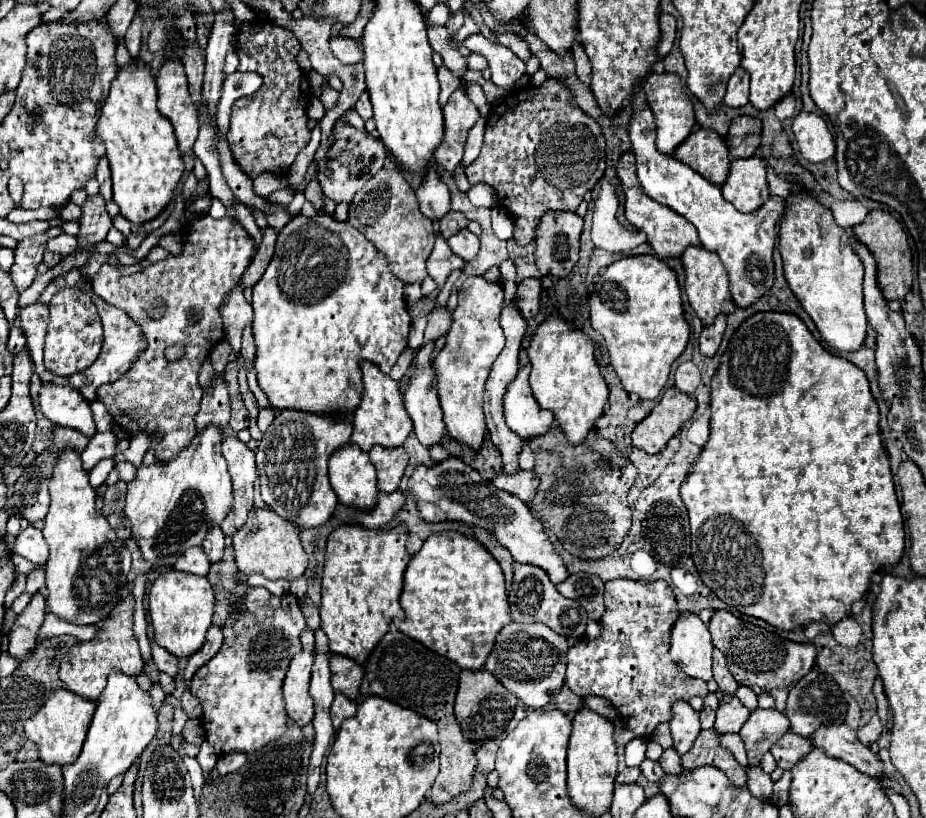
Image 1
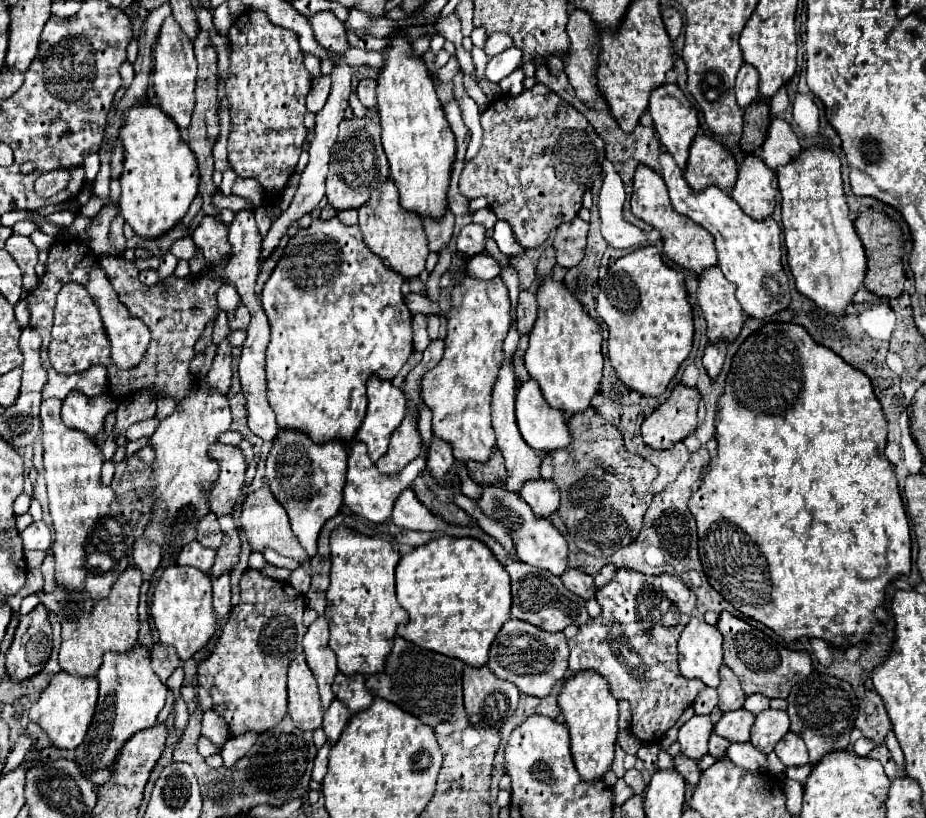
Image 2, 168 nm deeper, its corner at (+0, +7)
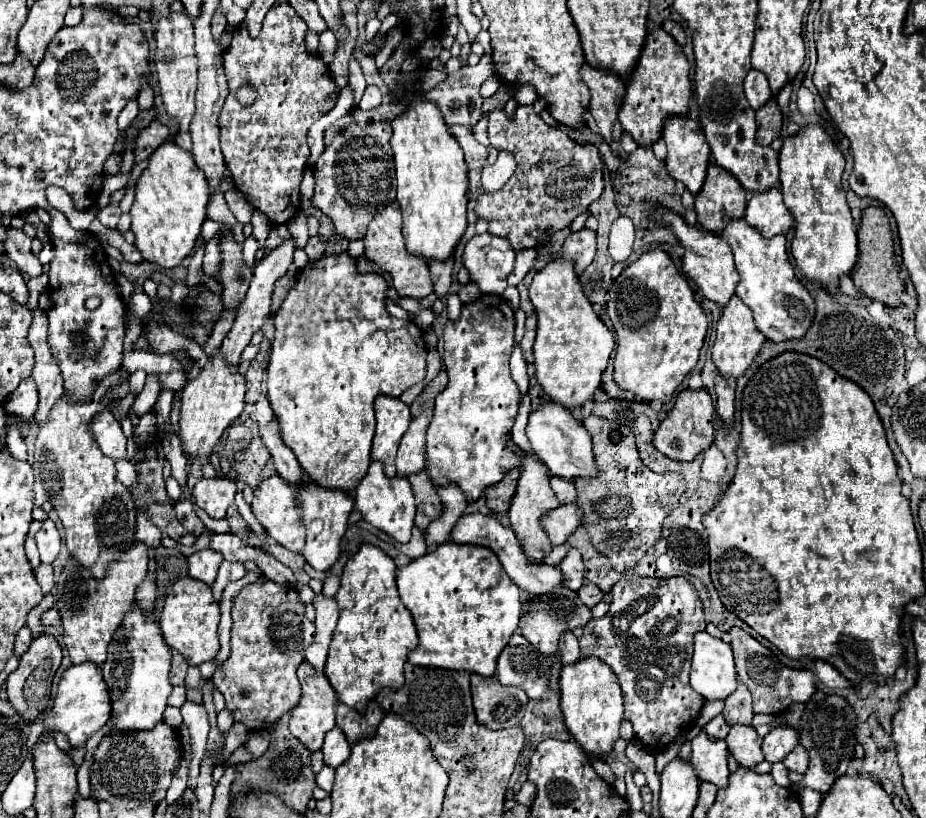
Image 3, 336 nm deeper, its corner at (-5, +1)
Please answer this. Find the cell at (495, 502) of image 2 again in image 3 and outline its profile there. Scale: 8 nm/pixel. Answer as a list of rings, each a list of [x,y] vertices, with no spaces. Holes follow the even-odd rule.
[[[569,547],[567,555],[561,559],[557,569],[563,573],[563,585],[577,591],[583,585],[583,561],[575,547]]]

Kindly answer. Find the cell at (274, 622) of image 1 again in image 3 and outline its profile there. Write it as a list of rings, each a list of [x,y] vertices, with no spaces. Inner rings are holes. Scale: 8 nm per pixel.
[[[259,579],[259,581],[255,581],[255,583],[251,583],[251,585],[247,585],[247,587],[241,589],[241,593],[239,593],[239,595],[235,597],[235,601],[233,601],[231,655],[229,655],[229,659],[227,659],[227,661],[215,671],[215,675],[211,677],[215,689],[219,689],[219,691],[223,693],[225,703],[227,703],[227,709],[233,713],[233,719],[235,719],[237,723],[243,723],[243,725],[245,725],[247,729],[251,729],[251,731],[253,731],[253,729],[269,729],[273,723],[277,723],[285,713],[289,713],[289,711],[299,703],[299,697],[301,697],[301,685],[299,685],[299,679],[297,679],[295,671],[297,671],[297,667],[303,663],[303,659],[305,659],[305,649],[307,649],[307,645],[311,645],[313,635],[315,635],[315,625],[305,617],[305,605],[297,599],[297,591],[295,591],[295,587],[291,587],[291,585],[279,585],[279,583],[269,581],[269,579]]]

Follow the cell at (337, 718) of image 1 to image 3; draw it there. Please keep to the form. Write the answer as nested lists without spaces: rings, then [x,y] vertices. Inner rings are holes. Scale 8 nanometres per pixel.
[[[333,727],[327,735],[325,735],[325,743],[323,743],[323,759],[327,765],[331,767],[339,767],[347,757],[349,757],[349,749],[351,745],[347,743],[345,733],[341,733],[339,727]]]

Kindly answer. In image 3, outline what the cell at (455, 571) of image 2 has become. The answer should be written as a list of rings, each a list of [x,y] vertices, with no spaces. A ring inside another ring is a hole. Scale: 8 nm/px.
[[[445,543],[397,571],[397,589],[413,615],[419,645],[409,651],[409,663],[479,673],[489,677],[523,611],[521,589],[503,573],[491,549]]]

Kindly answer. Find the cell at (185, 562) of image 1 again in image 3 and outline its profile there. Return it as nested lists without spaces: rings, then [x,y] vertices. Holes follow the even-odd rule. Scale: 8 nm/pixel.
[[[203,549],[203,551],[193,553],[187,561],[189,561],[189,575],[193,579],[199,579],[199,581],[205,581],[207,585],[213,585],[213,581],[217,577],[217,569],[223,561],[223,555],[215,553],[213,549]]]

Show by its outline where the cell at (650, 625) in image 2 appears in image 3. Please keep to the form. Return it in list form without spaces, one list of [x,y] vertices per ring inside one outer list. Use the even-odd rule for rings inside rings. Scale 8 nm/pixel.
[[[625,575],[613,585],[613,603],[605,617],[591,619],[583,627],[583,637],[579,639],[581,659],[597,657],[607,663],[619,679],[625,699],[625,719],[633,723],[635,737],[653,751],[663,749],[677,739],[695,719],[703,707],[703,697],[695,693],[689,685],[689,669],[693,657],[693,635],[705,629],[701,599],[697,589],[685,577],[653,579],[639,575]]]

